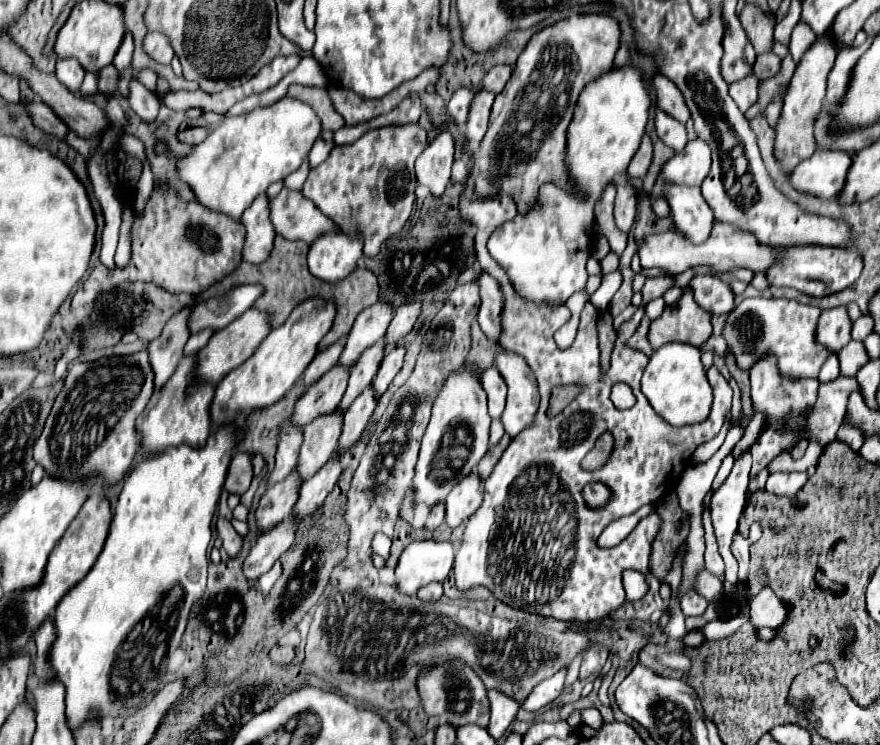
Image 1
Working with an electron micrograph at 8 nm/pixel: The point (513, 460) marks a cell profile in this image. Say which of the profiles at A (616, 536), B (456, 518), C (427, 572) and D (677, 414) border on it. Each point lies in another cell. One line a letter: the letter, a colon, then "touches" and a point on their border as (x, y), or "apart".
A: touches (619, 518)
B: touches (479, 505)
C: touches (454, 559)
D: touches (664, 418)

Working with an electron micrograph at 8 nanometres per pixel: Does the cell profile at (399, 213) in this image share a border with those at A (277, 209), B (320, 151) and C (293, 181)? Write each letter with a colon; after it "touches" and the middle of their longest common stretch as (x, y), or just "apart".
A: touches (319, 209)
B: touches (324, 160)
C: touches (305, 180)

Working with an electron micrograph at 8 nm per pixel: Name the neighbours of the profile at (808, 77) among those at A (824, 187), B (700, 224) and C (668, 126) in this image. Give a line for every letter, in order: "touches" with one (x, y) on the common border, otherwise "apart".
A: touches (803, 160)
B: apart
C: apart

